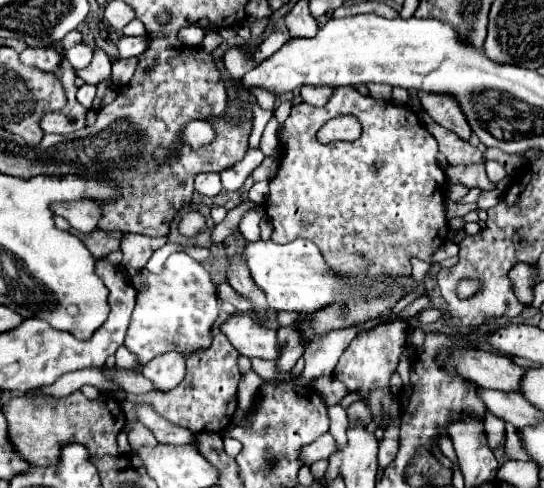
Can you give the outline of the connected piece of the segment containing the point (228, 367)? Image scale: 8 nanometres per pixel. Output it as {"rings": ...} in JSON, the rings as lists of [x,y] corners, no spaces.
{"rings":[[[216,332],[216,338],[208,350],[200,350],[194,356],[186,358],[186,378],[178,388],[170,392],[150,392],[135,396],[128,394],[128,400],[133,403],[150,404],[164,416],[168,422],[188,428],[192,432],[220,432],[230,422],[238,408],[236,392],[238,392],[238,352],[232,348],[228,338],[222,332]]]}

